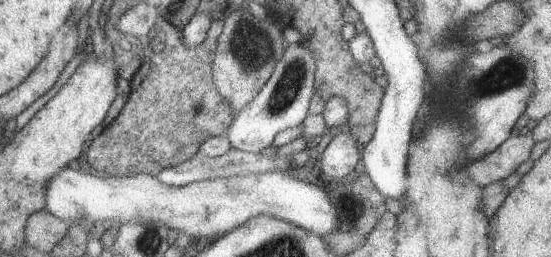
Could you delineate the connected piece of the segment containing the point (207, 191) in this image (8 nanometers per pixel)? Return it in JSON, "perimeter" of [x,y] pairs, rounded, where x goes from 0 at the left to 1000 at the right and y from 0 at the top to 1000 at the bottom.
{"perimeter":[[[116,650],[102,685],[96,685],[85,716],[82,747],[82,813],[87,817],[87,825],[93,825],[98,840],[103,840],[107,852],[116,856],[116,864],[122,864],[125,875],[131,875],[134,864],[142,864],[147,848],[152,848],[156,856],[162,852],[171,864],[176,856],[187,864],[189,856],[196,852],[207,868],[214,864],[220,872],[250,868],[254,879],[258,879],[261,868],[265,868],[267,875],[298,875],[303,879],[307,895],[310,887],[316,887],[316,895],[321,895],[323,907],[334,903],[338,914],[352,918],[352,926],[368,918],[370,926],[377,926],[377,918],[401,922],[412,903],[417,903],[419,895],[432,887],[436,875],[441,875],[448,856],[454,856],[456,844],[466,844],[468,837],[483,837],[488,844],[512,852],[519,864],[535,872],[544,887],[555,891],[557,899],[583,918],[588,918],[595,907],[608,907],[610,899],[619,895],[619,864],[613,856],[613,809],[610,809],[610,794],[603,786],[603,770],[599,770],[599,751],[592,716],[584,708],[563,708],[563,700],[552,708],[548,700],[530,693],[523,681],[523,673],[512,665],[486,665],[481,673],[452,677],[441,689],[421,693],[388,689],[387,696],[352,704],[325,728],[318,728],[305,724],[303,716],[298,716],[287,689],[265,673],[220,689],[181,689],[176,673],[171,669],[158,673],[151,661],[138,665],[127,650]]]}

